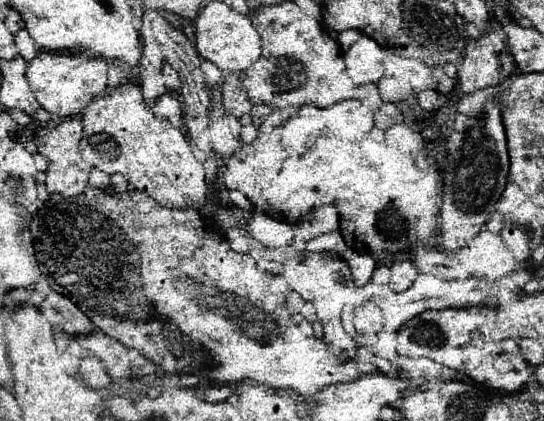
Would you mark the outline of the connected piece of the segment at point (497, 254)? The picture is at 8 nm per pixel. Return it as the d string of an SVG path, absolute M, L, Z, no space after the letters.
M483 228L471 244L461 248L459 252L439 252L439 250L415 250L413 260L419 268L419 272L441 276L443 280L463 280L469 276L479 276L479 278L489 278L493 282L499 282L513 274L519 268L519 260L509 252L509 248L503 244L501 236L491 234L487 228Z

